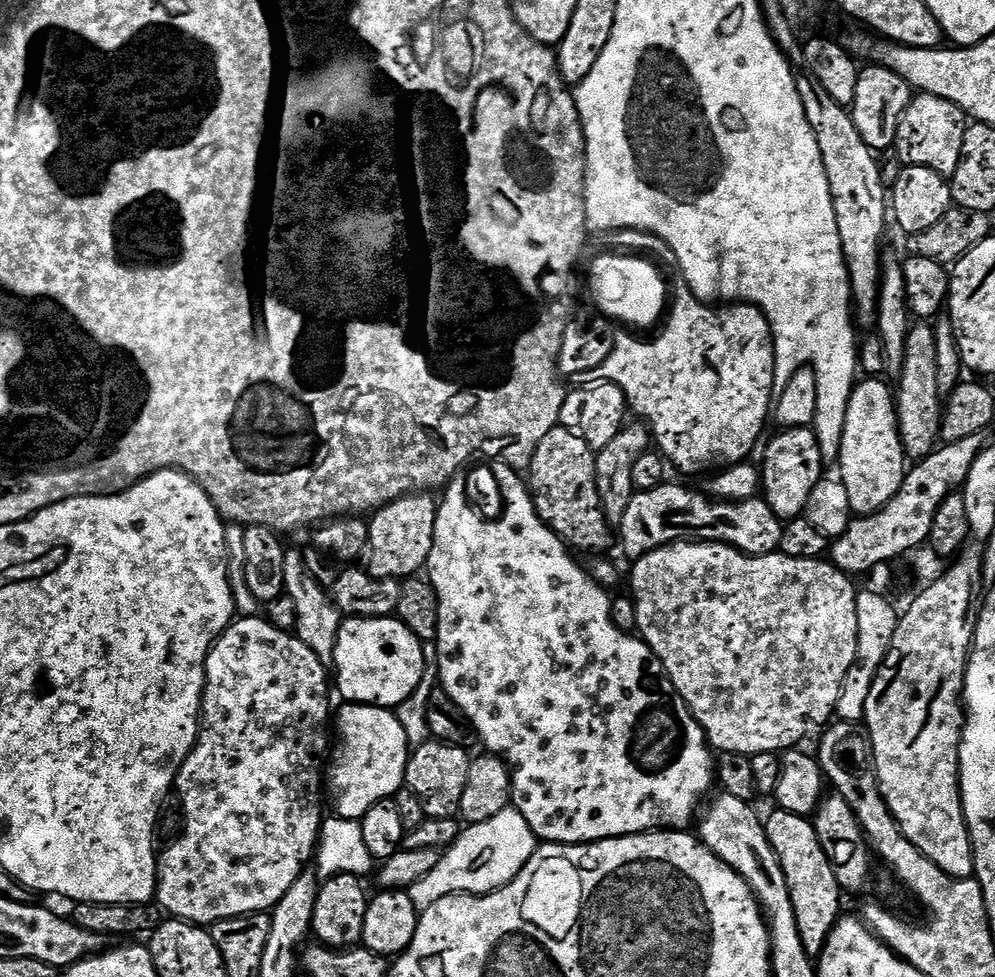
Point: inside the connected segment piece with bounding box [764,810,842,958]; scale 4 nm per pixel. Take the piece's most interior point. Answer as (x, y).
(814, 892)

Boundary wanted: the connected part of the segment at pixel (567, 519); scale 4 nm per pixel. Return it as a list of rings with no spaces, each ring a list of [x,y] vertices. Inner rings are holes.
[[[558,426],[538,442],[530,475],[532,500],[536,503],[536,513],[545,524],[577,553],[607,553],[604,551],[614,544],[614,528],[600,508],[594,449],[572,429]]]

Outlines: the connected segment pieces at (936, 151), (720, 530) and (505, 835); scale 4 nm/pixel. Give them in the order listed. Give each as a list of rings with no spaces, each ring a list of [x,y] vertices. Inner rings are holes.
[[[913,95],[906,114],[902,114],[894,151],[901,165],[910,168],[922,166],[950,178],[958,170],[958,162],[962,158],[965,127],[965,114],[954,102],[946,102],[946,98],[937,96]]]
[[[666,482],[654,490],[636,491],[618,525],[618,544],[624,547],[629,561],[641,560],[655,548],[676,544],[680,540],[709,540],[715,544],[728,544],[747,556],[765,556],[779,549],[784,524],[765,500],[717,500],[700,492],[672,482]]]
[[[510,806],[490,818],[490,822],[467,825],[452,847],[441,855],[438,866],[410,889],[411,898],[417,909],[423,910],[447,896],[482,896],[485,892],[495,892],[506,887],[523,870],[537,847],[536,835],[526,826],[526,818]]]

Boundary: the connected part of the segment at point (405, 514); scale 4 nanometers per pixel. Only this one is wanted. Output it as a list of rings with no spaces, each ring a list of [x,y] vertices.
[[[409,494],[384,505],[368,520],[366,570],[379,580],[405,581],[423,573],[428,567],[430,550],[434,550],[437,497],[432,494]]]

